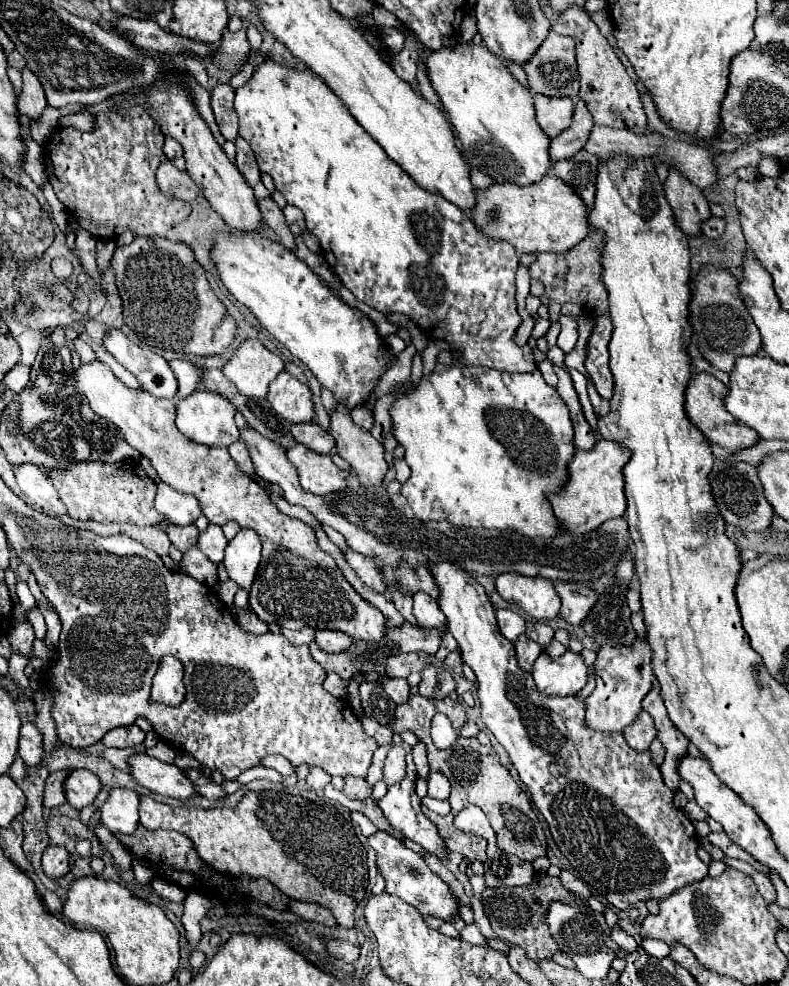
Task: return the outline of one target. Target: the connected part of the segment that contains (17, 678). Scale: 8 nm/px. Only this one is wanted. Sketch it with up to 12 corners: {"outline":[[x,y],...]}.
{"outline":[[11,655],[9,675],[29,695],[29,679],[23,675],[25,659],[21,655]]}

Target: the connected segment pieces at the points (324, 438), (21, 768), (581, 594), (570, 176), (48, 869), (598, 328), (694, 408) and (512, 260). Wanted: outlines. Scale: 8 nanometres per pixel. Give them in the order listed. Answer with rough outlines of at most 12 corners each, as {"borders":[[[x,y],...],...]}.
{"borders":[[[315,423],[293,425],[297,443],[329,455],[335,441]],[[19,757],[9,767],[9,777],[15,783],[25,779],[27,767]],[[555,581],[561,617],[581,625],[599,593],[589,585]],[[595,155],[563,159],[553,175],[567,183],[593,207],[597,163]],[[47,847],[43,873],[59,881],[69,873],[69,853]],[[609,315],[595,319],[585,369],[603,399],[613,395]],[[693,373],[685,411],[709,443],[729,453],[759,435],[723,407],[727,387]],[[265,59],[239,135],[359,301],[537,369],[517,251]]]}

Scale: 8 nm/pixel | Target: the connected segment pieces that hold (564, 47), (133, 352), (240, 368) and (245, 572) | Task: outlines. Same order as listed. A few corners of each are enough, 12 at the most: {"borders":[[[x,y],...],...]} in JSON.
{"borders":[[[549,31],[523,63],[531,93],[577,97],[575,41]],[[119,329],[105,347],[147,393],[175,399],[177,379],[161,355],[137,347]],[[247,339],[223,367],[245,397],[263,399],[283,361]],[[241,529],[223,565],[249,591],[261,561],[261,539]]]}

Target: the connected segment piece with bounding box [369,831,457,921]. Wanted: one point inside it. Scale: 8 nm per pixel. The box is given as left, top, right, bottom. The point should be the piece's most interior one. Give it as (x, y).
(406, 875)

